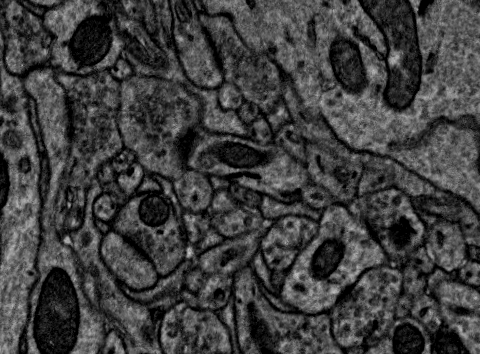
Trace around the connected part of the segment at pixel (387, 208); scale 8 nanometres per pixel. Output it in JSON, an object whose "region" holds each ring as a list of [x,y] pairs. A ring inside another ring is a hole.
{"region":[[[394,186],[356,196],[346,207],[352,216],[368,225],[388,255],[392,263],[390,266],[403,267],[409,255],[425,243],[427,226],[418,216],[414,208],[414,200]]]}

